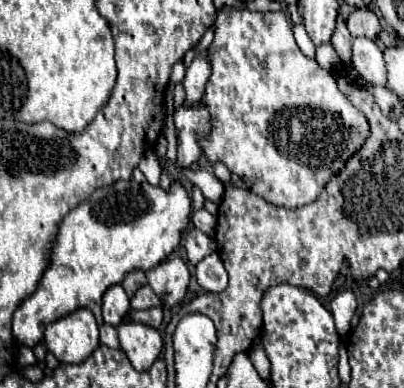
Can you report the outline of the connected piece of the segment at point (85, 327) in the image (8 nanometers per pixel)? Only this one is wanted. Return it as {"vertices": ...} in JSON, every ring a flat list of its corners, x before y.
{"vertices":[[78,309,50,323,44,345,62,363,82,363,100,345,96,317,88,309]]}

